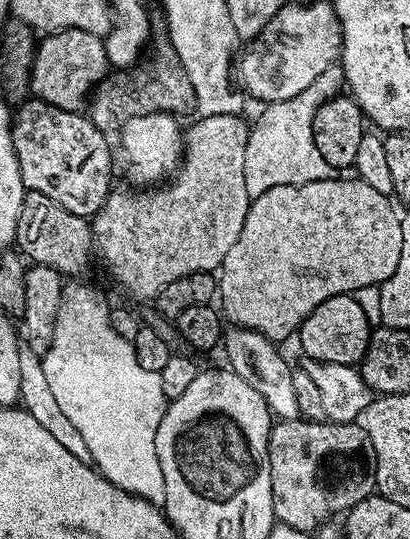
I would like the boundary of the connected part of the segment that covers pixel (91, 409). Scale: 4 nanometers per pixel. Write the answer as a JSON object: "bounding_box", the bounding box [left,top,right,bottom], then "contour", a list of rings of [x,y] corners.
{"bounding_box":[41,287,169,506],"contour":[[[68,287],[57,310],[51,345],[41,359],[45,382],[49,382],[53,395],[57,397],[61,414],[65,414],[65,418],[77,426],[81,438],[85,438],[85,446],[89,446],[94,467],[121,490],[140,496],[143,500],[150,500],[156,506],[162,505],[165,478],[161,474],[161,462],[157,462],[155,439],[157,426],[161,426],[161,418],[169,401],[161,390],[159,373],[144,370],[137,362],[134,343],[121,338],[121,334],[113,330],[108,305],[103,305],[83,288]]]}

